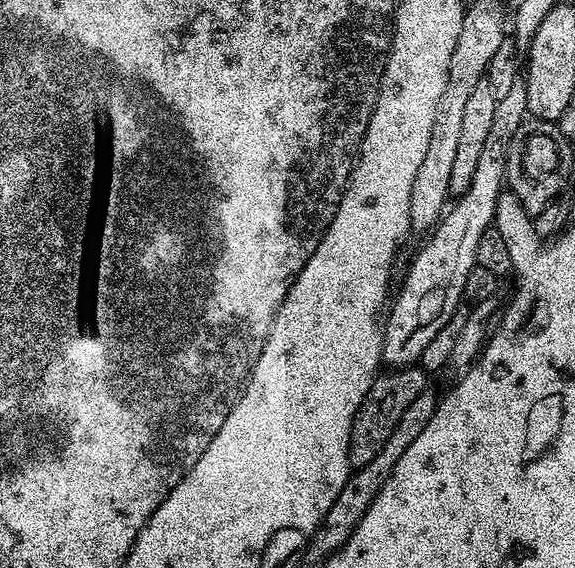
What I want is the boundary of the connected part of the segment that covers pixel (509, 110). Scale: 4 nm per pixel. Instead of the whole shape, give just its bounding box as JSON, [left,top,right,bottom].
[383,81,528,369]

